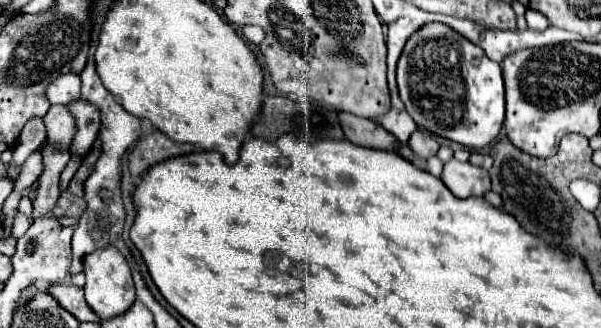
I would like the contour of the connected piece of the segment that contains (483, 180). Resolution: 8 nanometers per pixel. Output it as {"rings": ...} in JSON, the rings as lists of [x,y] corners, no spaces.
{"rings":[[[450,159],[448,163],[444,163],[444,171],[440,179],[460,199],[482,197],[484,193],[490,191],[488,171],[472,163],[462,163],[458,159]]]}

